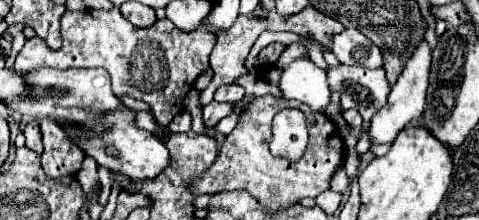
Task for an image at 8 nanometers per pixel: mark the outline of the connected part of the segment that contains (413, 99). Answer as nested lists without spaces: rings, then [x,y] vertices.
[[[423,40],[415,54],[411,56],[411,60],[405,64],[397,84],[391,88],[389,96],[387,96],[387,104],[371,118],[369,128],[367,128],[367,136],[371,146],[379,146],[379,144],[391,144],[397,134],[415,118],[419,118],[425,110],[425,90],[427,90],[427,78],[429,78],[429,66],[431,66],[431,48],[429,44]]]

